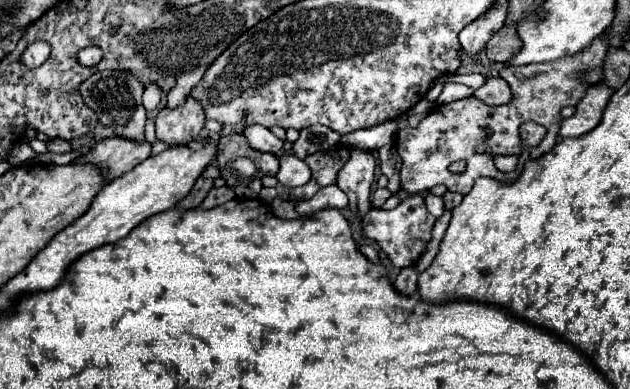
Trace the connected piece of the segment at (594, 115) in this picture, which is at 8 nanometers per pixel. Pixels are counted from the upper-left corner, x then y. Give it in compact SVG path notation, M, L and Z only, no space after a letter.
M602 82L596 86L590 86L584 100L576 106L576 114L562 122L560 136L562 138L578 138L578 136L594 130L600 124L602 112L612 94L614 94L614 90Z

